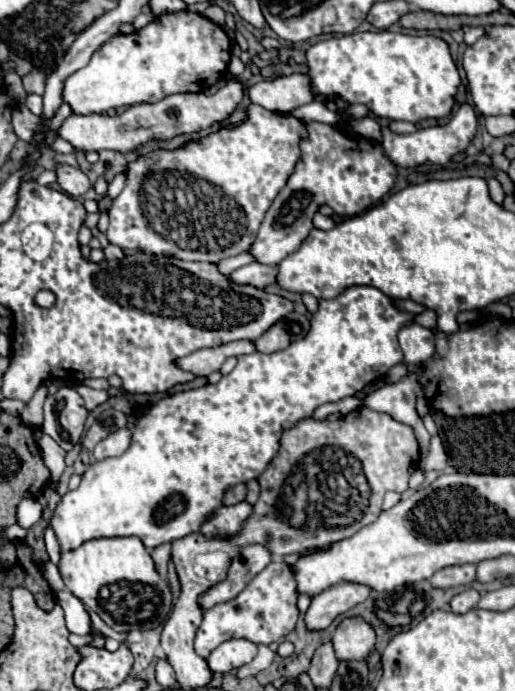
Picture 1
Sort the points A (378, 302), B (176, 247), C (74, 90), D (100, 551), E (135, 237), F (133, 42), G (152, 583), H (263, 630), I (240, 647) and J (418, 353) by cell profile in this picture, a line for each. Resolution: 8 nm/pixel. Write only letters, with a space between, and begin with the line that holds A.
A
B E
C F
D G
H
I
J

